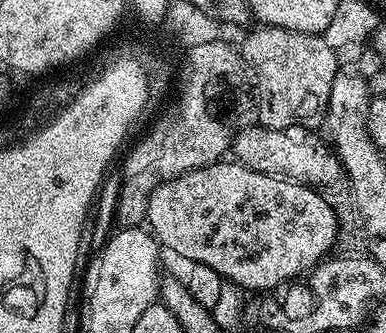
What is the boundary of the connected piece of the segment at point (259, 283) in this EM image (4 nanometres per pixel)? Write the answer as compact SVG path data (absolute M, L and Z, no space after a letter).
M220 159L213 165L194 169L158 185L151 192L149 207L147 208L146 224L149 226L155 240L159 242L160 246L166 252L168 249L169 252L176 253L179 257L184 257L184 262L187 263L205 263L205 267L213 267L213 271L217 271L223 276L224 282L238 285L243 291L249 291L249 289L266 291L288 281L302 278L304 275L310 273L320 261L324 260L334 250L331 248L334 247L335 236L339 233L339 221L335 218L335 213L331 210L330 203L319 193L322 192L310 185L300 185L298 181L287 181L283 177L270 177L261 171L253 171L249 167L240 165L234 159Z

